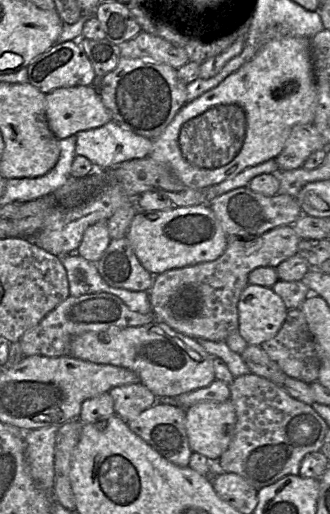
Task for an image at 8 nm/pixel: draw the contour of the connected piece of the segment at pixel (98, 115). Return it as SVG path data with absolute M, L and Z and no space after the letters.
M96 87L58 88L46 94L46 117L58 140L112 121Z

